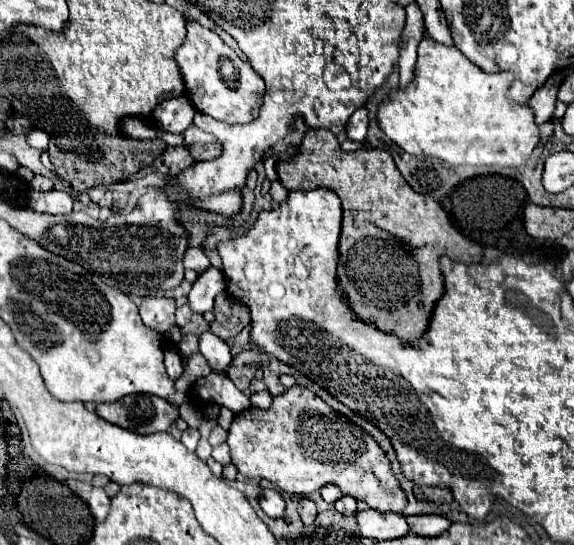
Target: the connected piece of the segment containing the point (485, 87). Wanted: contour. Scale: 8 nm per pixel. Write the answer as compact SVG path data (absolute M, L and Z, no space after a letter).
M425 36L419 44L415 76L411 84L405 92L391 94L391 98L379 106L379 126L399 148L415 156L425 154L441 158L451 166L471 164L517 168L531 158L533 150L541 140L541 134L533 116L533 108L529 104L513 104L513 100L507 98L511 82L511 72L483 72L457 48L447 48Z

